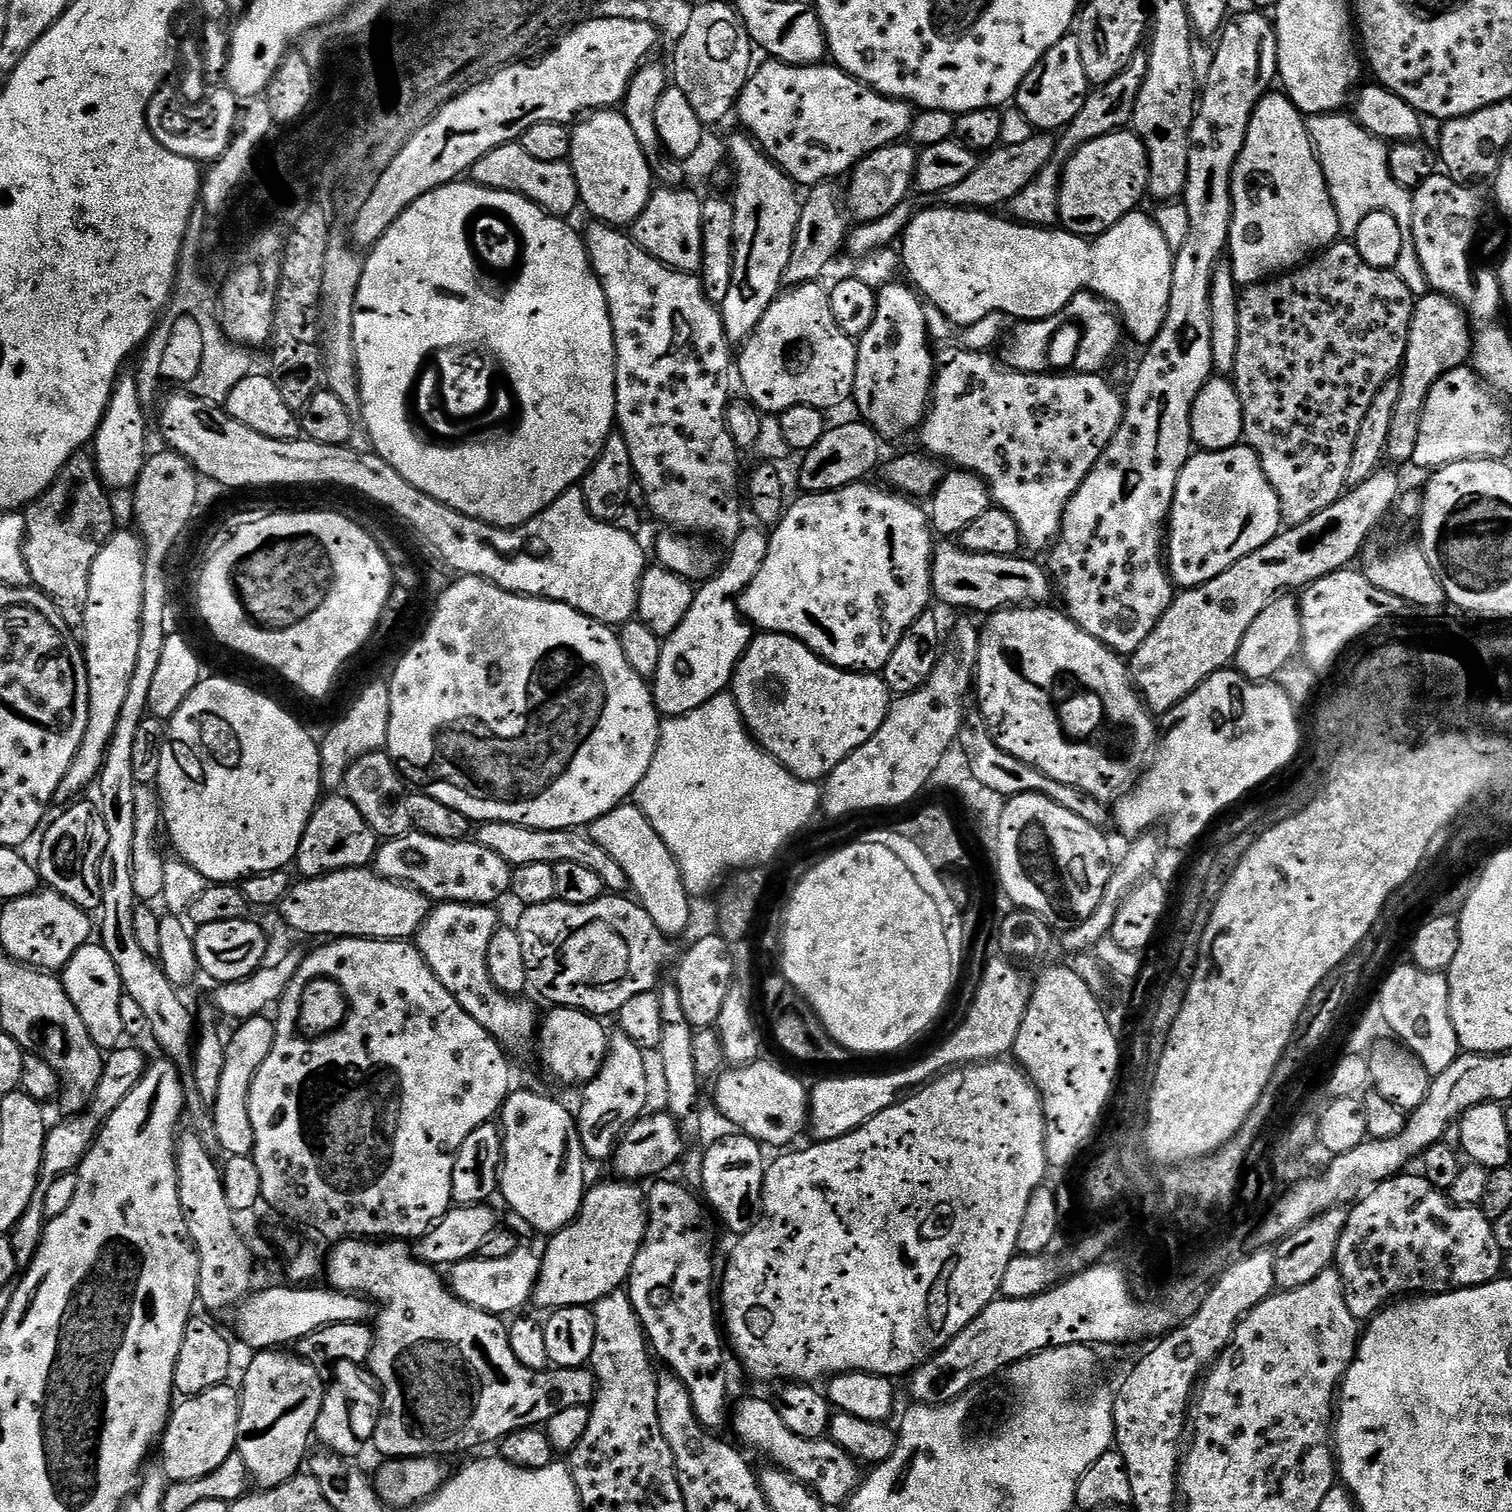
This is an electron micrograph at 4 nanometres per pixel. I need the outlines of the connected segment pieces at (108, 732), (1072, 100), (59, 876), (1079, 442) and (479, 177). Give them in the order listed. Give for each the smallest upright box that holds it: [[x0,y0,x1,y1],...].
[[55,531,144,806],[1014,34,1090,134],[38,802,108,914],[918,348,1125,553],[470,142,580,217]]

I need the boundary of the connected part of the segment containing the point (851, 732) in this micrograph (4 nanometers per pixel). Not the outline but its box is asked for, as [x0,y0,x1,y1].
[730,632,890,781]

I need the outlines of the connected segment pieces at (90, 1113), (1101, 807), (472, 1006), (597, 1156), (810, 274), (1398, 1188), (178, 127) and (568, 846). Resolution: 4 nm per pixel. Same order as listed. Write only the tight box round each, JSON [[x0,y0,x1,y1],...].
[[40,1046,146,1189],[958,710,1114,830],[414,902,538,1048],[575,1030,646,1161],[784,182,850,284],[1334,1174,1502,1322],[147,78,254,162],[474,820,630,894]]

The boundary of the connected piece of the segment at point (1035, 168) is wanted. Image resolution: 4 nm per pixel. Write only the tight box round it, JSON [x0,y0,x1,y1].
[942,134,1056,210]

